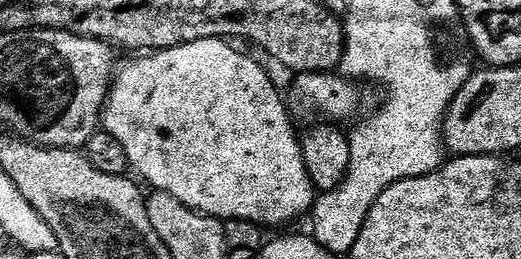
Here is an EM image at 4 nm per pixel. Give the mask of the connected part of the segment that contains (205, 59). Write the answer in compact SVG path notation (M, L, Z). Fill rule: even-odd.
M202 39L194 43L186 43L169 49L158 49L147 55L140 55L137 61L132 61L124 70L115 74L112 88L108 91L108 102L104 105L102 125L114 136L128 156L129 166L138 172L152 185L153 190L169 194L183 203L186 207L204 214L206 217L216 217L220 221L252 221L255 225L284 225L295 217L300 217L311 210L317 196L317 190L312 184L310 175L306 171L304 156L300 150L301 138L296 137L292 130L294 124L289 110L286 108L285 98L276 90L274 82L268 78L268 73L252 57L231 49L229 42L224 39Z

